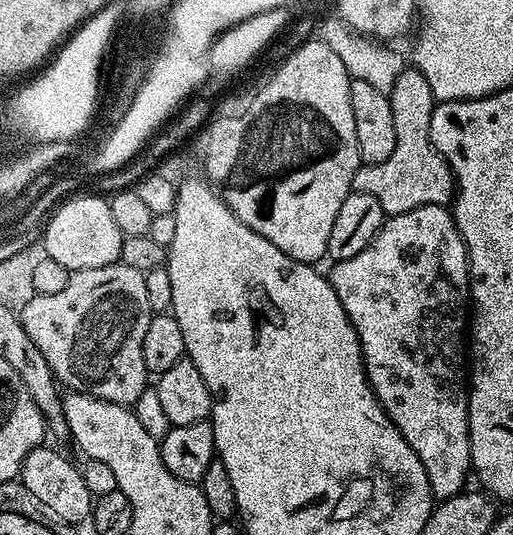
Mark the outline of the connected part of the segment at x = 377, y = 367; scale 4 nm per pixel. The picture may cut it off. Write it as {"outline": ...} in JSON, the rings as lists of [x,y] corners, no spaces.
{"outline":[[[421,205],[417,209],[409,209],[409,213],[393,215],[383,220],[383,227],[375,234],[373,241],[357,257],[338,260],[329,271],[329,278],[341,305],[345,305],[345,313],[353,325],[363,350],[363,362],[367,368],[367,379],[379,398],[379,404],[385,409],[387,416],[397,425],[401,437],[409,441],[409,449],[421,457],[421,465],[425,465],[425,473],[429,476],[432,496],[436,500],[451,499],[460,494],[468,486],[467,475],[472,474],[471,442],[469,441],[469,417],[467,416],[467,393],[469,390],[469,351],[465,346],[465,332],[469,327],[469,268],[467,266],[467,246],[455,224],[455,216],[444,205]]]}

